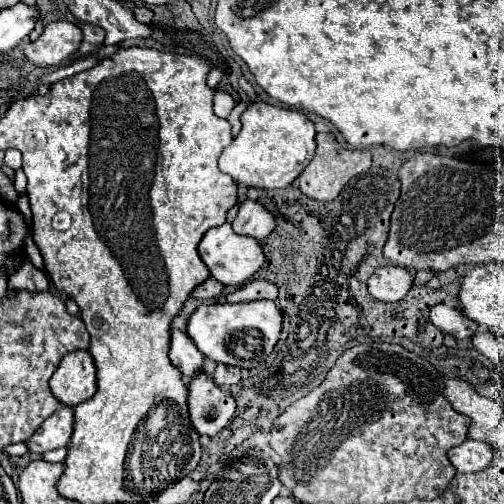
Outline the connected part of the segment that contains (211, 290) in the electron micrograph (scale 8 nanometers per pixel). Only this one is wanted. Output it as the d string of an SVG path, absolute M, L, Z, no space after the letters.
M210 277L210 279L204 281L202 285L198 285L190 295L192 295L194 299L202 299L202 301L204 301L204 299L214 299L214 297L218 297L222 289L224 289L224 285Z

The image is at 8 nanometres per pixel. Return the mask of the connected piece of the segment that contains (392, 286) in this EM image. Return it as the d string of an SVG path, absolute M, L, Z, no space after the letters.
M380 267L368 279L368 293L378 301L400 301L412 287L412 277L402 267Z

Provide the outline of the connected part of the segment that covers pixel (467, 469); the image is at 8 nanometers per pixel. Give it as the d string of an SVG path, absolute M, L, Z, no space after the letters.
M466 439L464 443L460 443L448 451L448 459L456 467L458 473L476 473L490 465L492 447L482 441Z

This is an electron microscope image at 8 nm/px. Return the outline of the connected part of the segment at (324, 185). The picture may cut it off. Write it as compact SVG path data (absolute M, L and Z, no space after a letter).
M318 133L316 135L314 159L300 173L298 185L300 185L300 191L310 199L332 201L352 177L364 173L368 167L370 167L370 151L366 151L366 149L346 149L336 141L336 137L332 133Z

